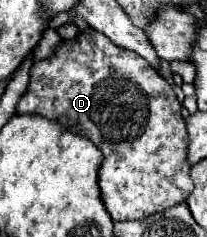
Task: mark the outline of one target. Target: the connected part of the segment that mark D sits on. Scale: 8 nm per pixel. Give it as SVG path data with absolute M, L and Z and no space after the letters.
M85 29L85 31L79 31L79 35L75 39L63 39L61 43L57 43L57 47L53 49L53 53L41 61L35 61L33 69L31 69L31 83L29 83L29 89L27 93L23 95L23 99L19 101L19 107L17 107L19 113L39 113L47 119L53 119L53 121L59 121L65 129L71 129L75 133L83 133L87 139L91 139L101 151L103 151L103 165L101 165L101 171L99 171L99 187L101 187L101 197L103 197L103 203L109 211L109 215L113 217L113 221L127 221L127 219L145 219L147 215L153 215L153 213L159 213L159 211L165 211L169 207L175 207L179 203L183 203L187 199L187 195L191 195L191 177L189 177L189 167L187 167L187 161L183 159L183 147L187 147L187 131L183 129L183 117L181 117L181 105L175 97L175 91L171 89L171 85L157 73L157 71L151 71L151 67L147 67L145 59L139 59L139 55L135 55L133 51L123 51L119 47L113 47L113 43L99 31L95 29Z

